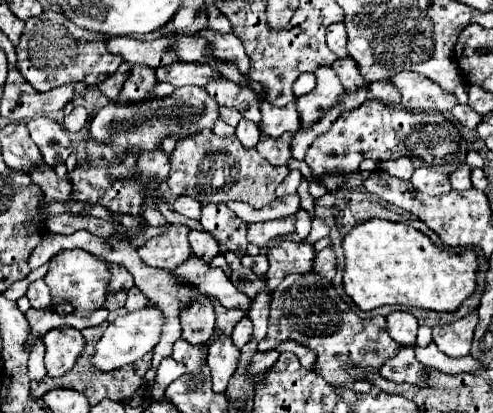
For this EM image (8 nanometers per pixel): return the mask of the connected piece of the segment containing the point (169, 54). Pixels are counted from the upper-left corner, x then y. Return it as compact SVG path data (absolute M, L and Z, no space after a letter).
M106 37L106 47L110 49L110 53L120 55L124 61L132 65L138 63L156 69L178 61L174 51L168 49L170 47L168 37L160 37L154 41L138 41L132 37Z

